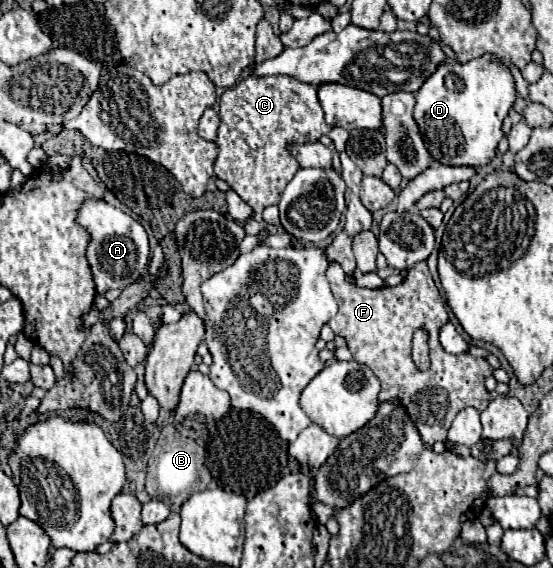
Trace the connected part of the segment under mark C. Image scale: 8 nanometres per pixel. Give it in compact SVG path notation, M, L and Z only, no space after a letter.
M266 76L266 78L246 78L240 80L234 88L228 88L220 96L220 128L218 140L220 146L218 160L214 164L214 174L228 182L228 186L256 212L260 214L266 206L278 204L286 184L294 178L300 170L300 164L294 156L286 150L288 142L314 142L322 134L328 134L328 124L324 122L324 110L318 100L314 98L314 88L308 84L298 82L290 76Z

